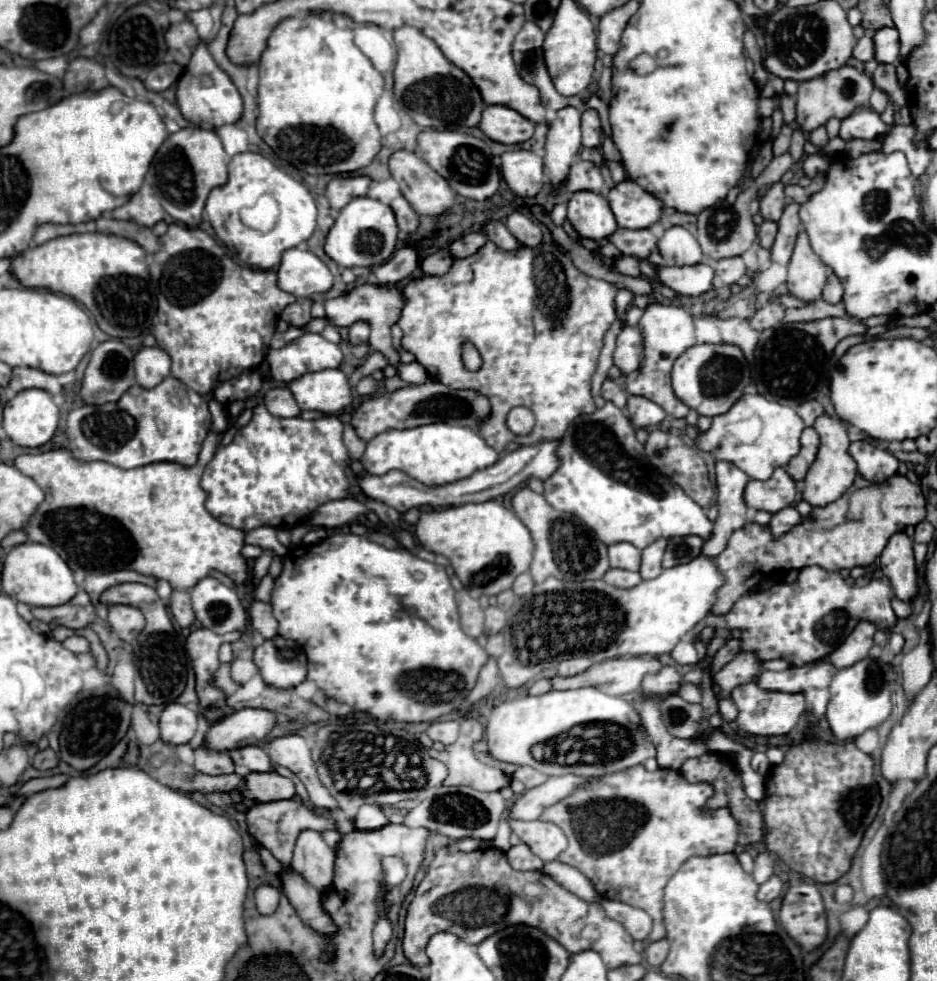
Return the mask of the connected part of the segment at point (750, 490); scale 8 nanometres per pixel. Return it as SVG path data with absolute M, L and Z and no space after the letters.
M777 468L777 472L765 480L751 480L745 488L745 502L749 508L779 512L785 506L791 506L797 496L797 482L789 476L785 468Z

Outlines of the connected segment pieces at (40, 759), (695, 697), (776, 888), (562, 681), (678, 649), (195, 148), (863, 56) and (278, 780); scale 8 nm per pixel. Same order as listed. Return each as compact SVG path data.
M47 748L47 750L43 750L43 752L37 752L37 754L33 756L33 766L35 766L37 770L41 770L41 772L51 770L51 768L57 768L57 766L59 766L59 754L53 752L51 748Z
M685 684L685 686L681 688L679 696L681 696L685 702L689 702L689 704L699 704L699 702L701 702L701 690L699 690L699 686L695 686L695 684Z
M771 876L769 880L765 880L765 884L759 886L757 898L759 900L765 900L765 902L771 902L771 900L779 898L781 892L783 892L783 882L777 876Z
M613 658L601 664L593 664L589 670L571 678L553 678L555 690L569 688L599 688L609 696L625 696L641 690L641 682L647 674L659 674L663 664L657 658Z
M681 640L673 650L671 650L671 656L675 658L677 664L697 664L699 662L699 656L697 656L697 650L693 646L691 640Z
M183 128L171 134L169 140L165 140L165 144L159 148L147 172L147 182L153 186L155 196L169 216L195 228L203 218L203 208L209 192L227 182L229 160L231 156L227 156L223 150L221 138L215 134L215 130Z
M865 34L865 36L857 42L857 46L855 46L855 50L853 50L853 56L855 56L859 62L871 60L871 58L873 58L873 38Z
M277 772L247 774L239 782L239 792L243 794L243 798L253 802L275 802L295 798L293 782L289 778L279 776Z

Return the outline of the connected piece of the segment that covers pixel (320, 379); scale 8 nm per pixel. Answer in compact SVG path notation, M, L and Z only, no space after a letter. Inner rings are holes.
M319 370L303 374L287 384L301 410L337 414L351 402L351 386L341 370Z

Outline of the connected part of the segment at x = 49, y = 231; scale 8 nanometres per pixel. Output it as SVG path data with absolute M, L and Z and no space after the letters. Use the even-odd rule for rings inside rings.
M41 224L33 236L33 242L39 246L39 244L45 244L47 240L53 240L57 236L67 236L67 234L73 234L75 232L75 226L57 226L57 224Z

